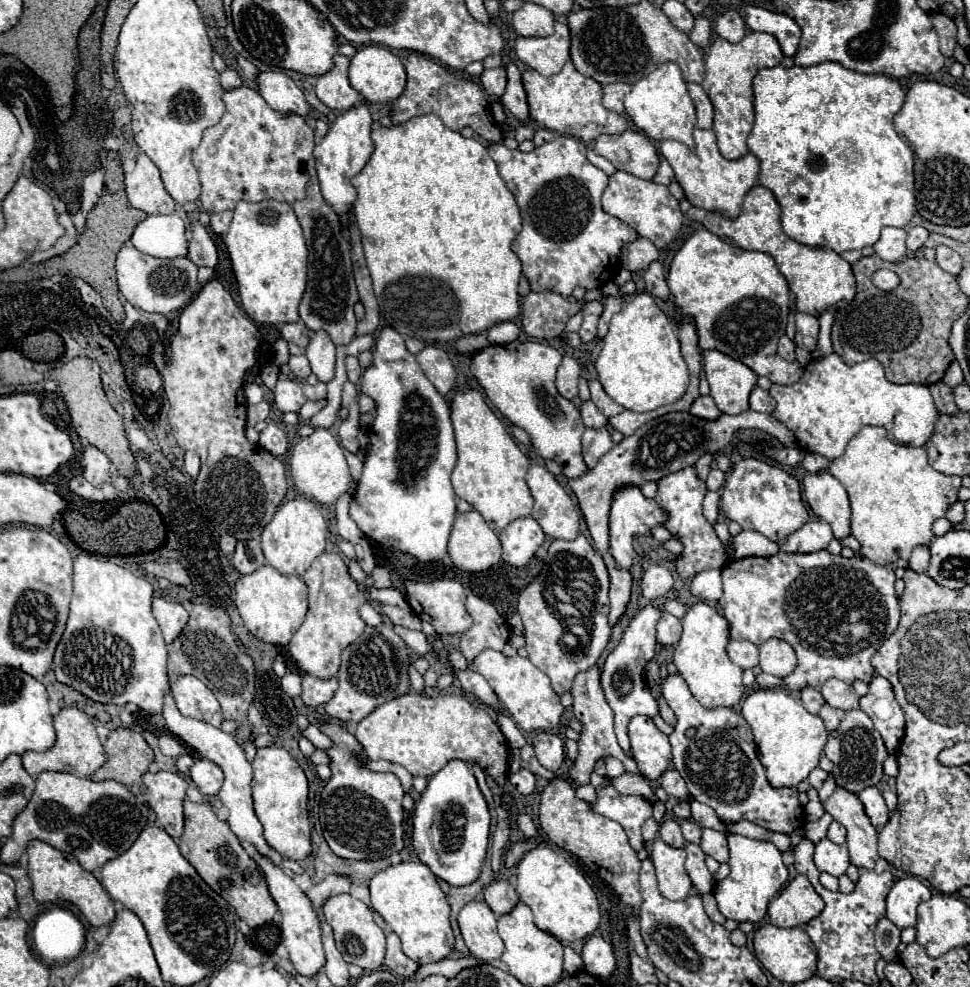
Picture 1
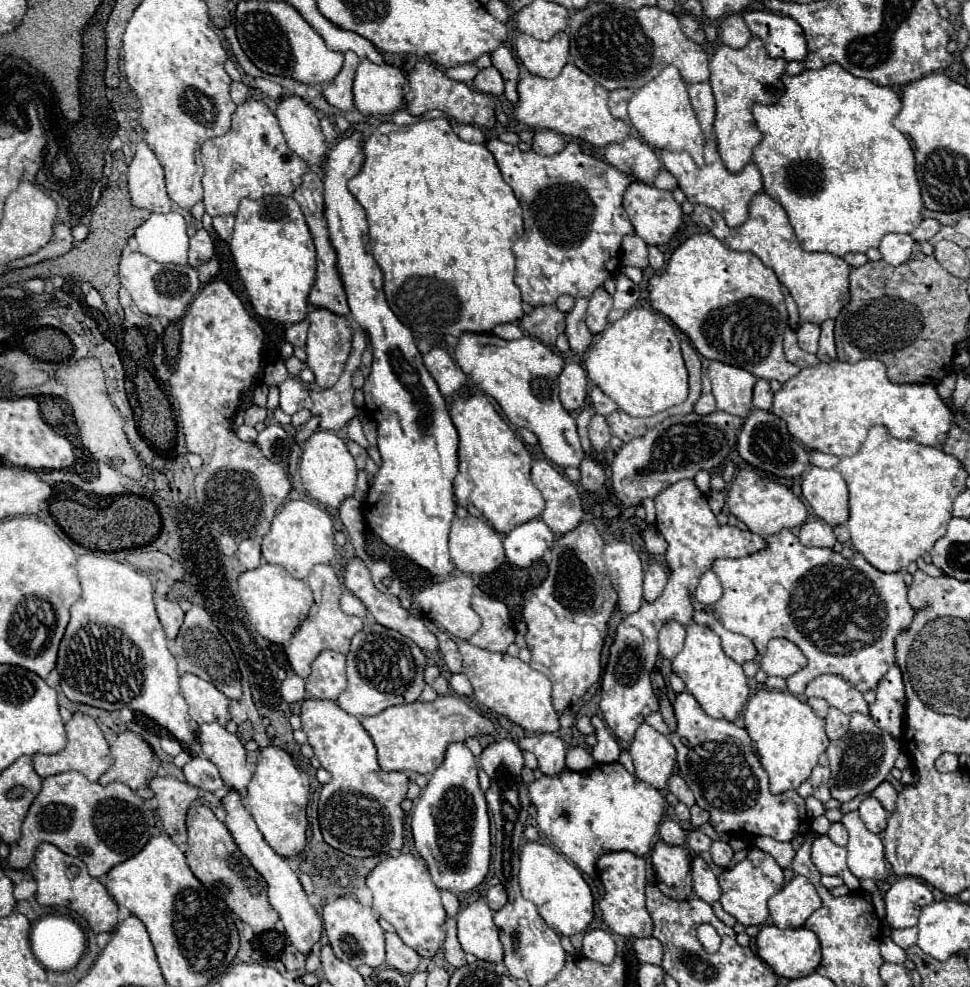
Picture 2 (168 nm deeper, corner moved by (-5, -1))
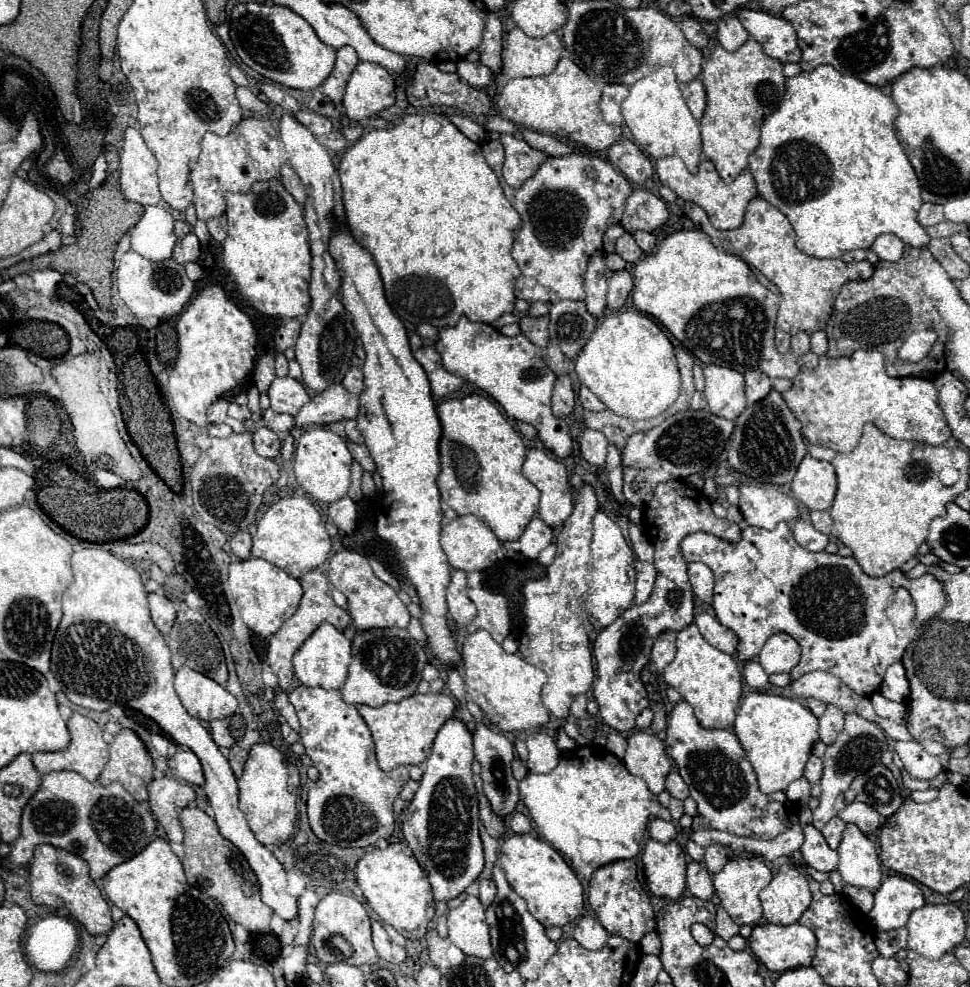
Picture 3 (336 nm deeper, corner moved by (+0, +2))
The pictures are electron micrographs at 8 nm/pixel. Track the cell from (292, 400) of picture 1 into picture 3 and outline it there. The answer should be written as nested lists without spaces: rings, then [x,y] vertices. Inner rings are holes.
[[[290,375],[276,377],[268,389],[268,397],[272,403],[270,407],[276,413],[290,413],[290,415],[296,415],[298,409],[310,401],[306,385]]]

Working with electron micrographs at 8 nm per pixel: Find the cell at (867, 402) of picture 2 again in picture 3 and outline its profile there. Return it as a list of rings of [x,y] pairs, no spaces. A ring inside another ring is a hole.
[[[858,349],[850,357],[820,357],[816,369],[800,369],[800,373],[792,379],[792,387],[784,393],[784,401],[792,409],[792,413],[802,423],[802,435],[814,445],[830,447],[840,453],[852,451],[862,435],[862,425],[866,421],[874,423],[882,433],[894,439],[906,441],[924,441],[930,445],[942,445],[950,439],[950,429],[946,425],[944,413],[938,405],[936,387],[932,381],[922,377],[890,377],[884,369],[884,357],[878,351]]]

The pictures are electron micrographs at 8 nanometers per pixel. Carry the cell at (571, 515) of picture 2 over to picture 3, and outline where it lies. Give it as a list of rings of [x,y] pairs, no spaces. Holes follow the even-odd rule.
[[[530,449],[522,473],[542,493],[538,515],[544,523],[550,527],[562,525],[574,507],[572,485],[564,463],[540,449]]]

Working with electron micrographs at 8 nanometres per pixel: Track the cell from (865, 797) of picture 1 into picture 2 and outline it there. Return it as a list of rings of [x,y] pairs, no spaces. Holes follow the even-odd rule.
[[[867,796],[861,806],[859,806],[859,814],[861,814],[861,820],[865,822],[865,826],[875,832],[875,834],[881,834],[887,826],[887,812],[885,808],[881,806],[881,802],[877,802],[877,798],[873,796]]]

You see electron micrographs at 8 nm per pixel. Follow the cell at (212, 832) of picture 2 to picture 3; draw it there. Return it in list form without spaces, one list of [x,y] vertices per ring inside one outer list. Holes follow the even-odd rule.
[[[188,805],[184,807],[184,811],[180,811],[180,823],[184,827],[184,847],[186,847],[186,857],[182,863],[188,881],[206,885],[204,891],[210,897],[218,899],[224,911],[230,915],[230,919],[244,925],[250,933],[269,932],[272,909],[262,903],[258,879],[250,869],[248,861],[244,859],[244,855],[228,839],[220,835],[214,819],[208,817],[196,805]]]

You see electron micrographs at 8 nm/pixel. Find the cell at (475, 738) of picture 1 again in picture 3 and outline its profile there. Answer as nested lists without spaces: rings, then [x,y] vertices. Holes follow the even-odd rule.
[[[414,693],[408,699],[398,703],[386,703],[382,707],[358,705],[358,713],[364,717],[366,725],[372,731],[372,739],[376,745],[376,757],[382,771],[392,771],[398,765],[422,765],[432,749],[434,737],[440,727],[454,717],[456,705],[446,693]]]

